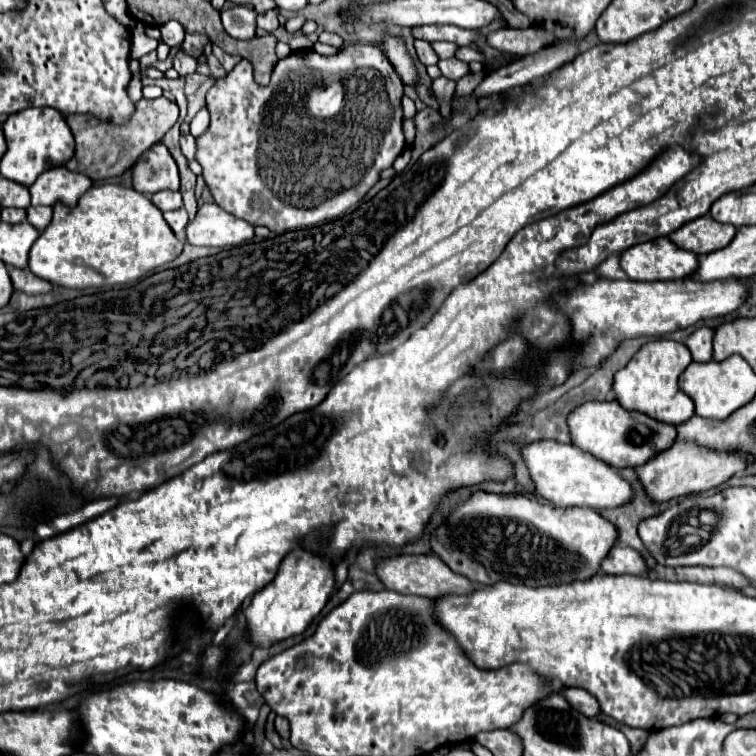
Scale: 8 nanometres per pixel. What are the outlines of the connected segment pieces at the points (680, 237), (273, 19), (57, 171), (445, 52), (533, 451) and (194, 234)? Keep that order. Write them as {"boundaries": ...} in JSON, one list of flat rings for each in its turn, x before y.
{"boundaries":[[[696,218,682,228,674,230,668,238,688,252,694,252,698,256,708,254,712,250,724,248,736,234,736,228,732,224,720,224,712,218]],[[268,10,268,12,264,12,264,14,258,14,256,22,258,22,258,28,262,28,262,30,266,30,266,32,274,32,274,30,280,26,280,24,278,24,278,16,276,16,274,10]],[[64,166,50,168,30,186,32,206,54,206,56,202,74,206,80,194,84,194,90,186,92,180,80,172,70,172]],[[434,42,432,48,434,48,434,52,440,58,454,58,454,54,458,50,458,44,452,44,452,42]],[[540,440,522,446,522,458,534,482,536,494,552,502,556,508,580,506,580,508,616,508,630,500,632,488,620,478,618,470,582,452,574,444,560,444,556,440]],[[204,204,186,226,186,238,192,246,232,248,250,242,254,238,254,226,228,214,218,204]]]}

